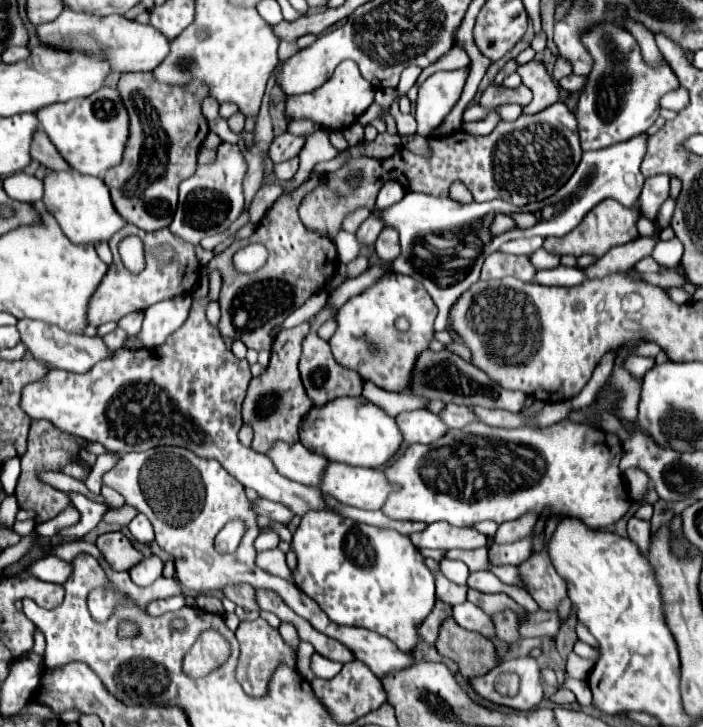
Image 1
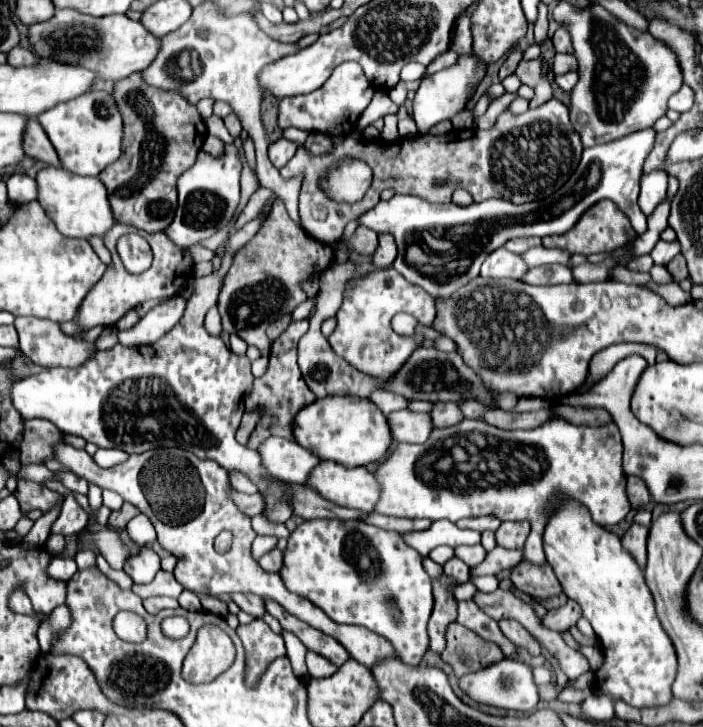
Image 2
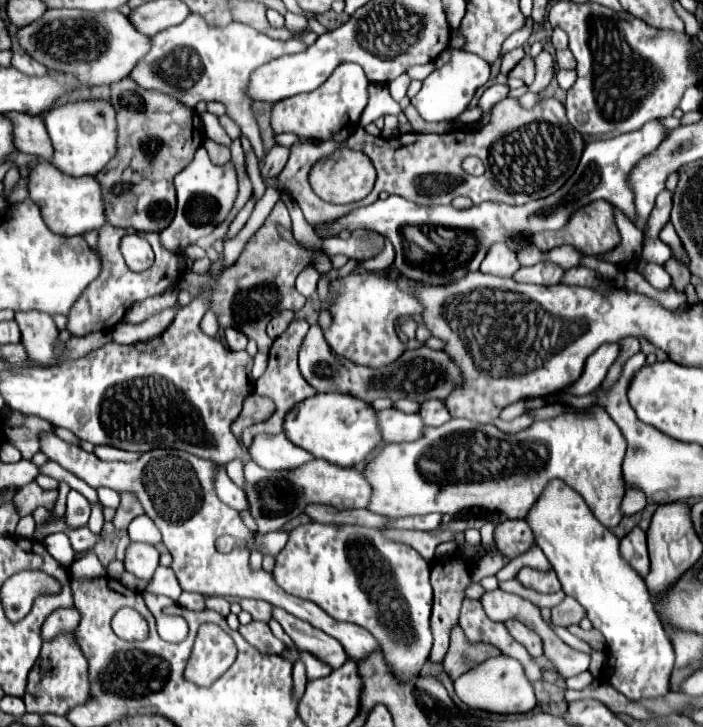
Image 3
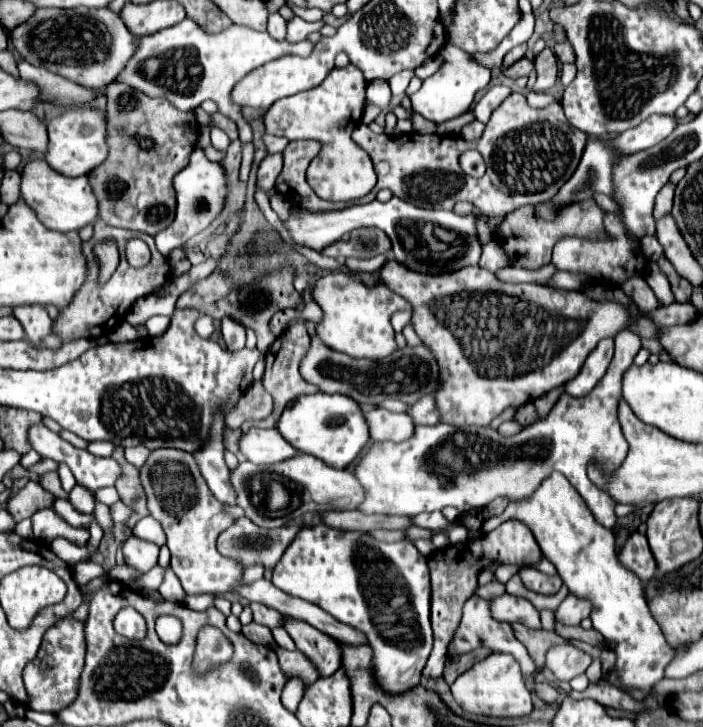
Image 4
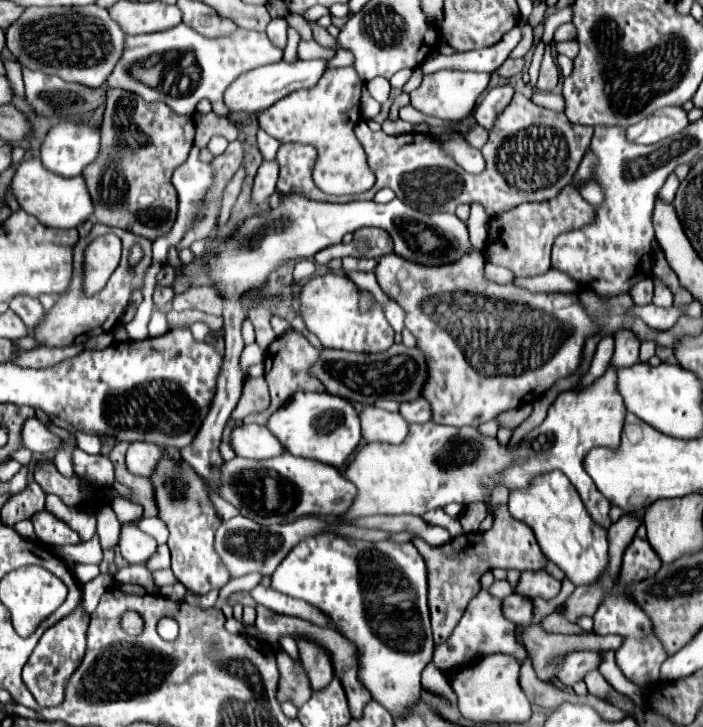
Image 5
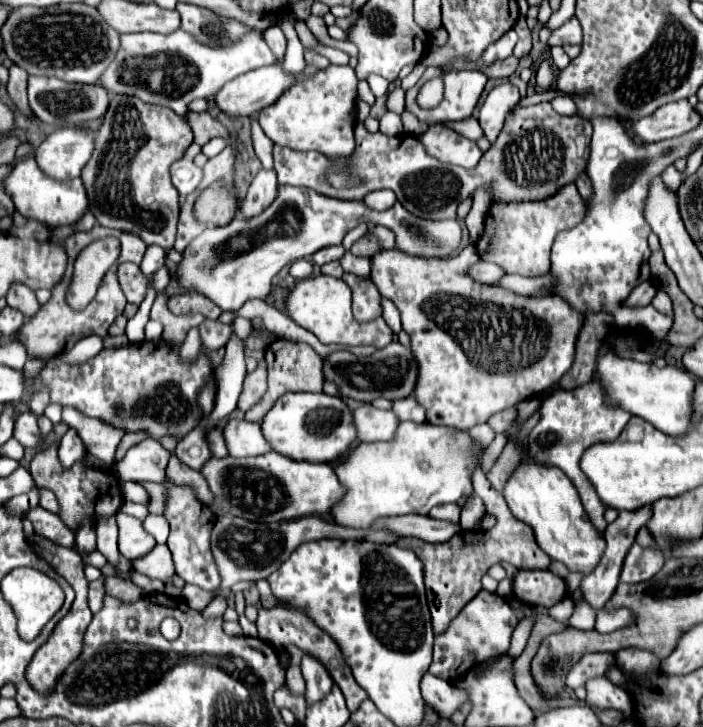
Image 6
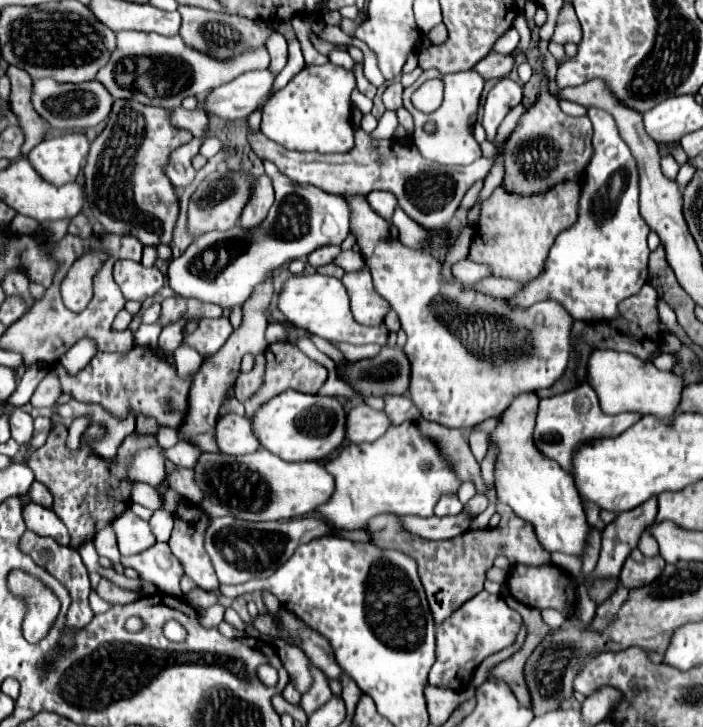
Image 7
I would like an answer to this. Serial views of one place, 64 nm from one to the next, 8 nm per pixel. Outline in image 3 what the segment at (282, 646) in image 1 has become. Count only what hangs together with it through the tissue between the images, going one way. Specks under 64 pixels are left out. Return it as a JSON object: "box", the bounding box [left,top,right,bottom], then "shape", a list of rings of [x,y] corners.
{"box":[238,620,286,656],"shape":[[[252,620],[248,626],[240,626],[238,632],[244,636],[244,640],[254,646],[262,656],[270,656],[270,654],[282,654],[286,650],[284,642],[278,640],[266,622],[256,622]]]}

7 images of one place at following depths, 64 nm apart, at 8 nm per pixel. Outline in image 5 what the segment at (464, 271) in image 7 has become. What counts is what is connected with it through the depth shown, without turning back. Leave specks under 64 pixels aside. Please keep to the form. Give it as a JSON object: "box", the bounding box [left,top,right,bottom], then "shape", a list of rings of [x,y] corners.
{"box":[486,264,514,284],"shape":[[[486,264],[486,274],[498,282],[498,284],[512,284],[514,282],[514,272],[510,272],[508,268],[502,268],[502,266],[496,266],[496,264]]]}

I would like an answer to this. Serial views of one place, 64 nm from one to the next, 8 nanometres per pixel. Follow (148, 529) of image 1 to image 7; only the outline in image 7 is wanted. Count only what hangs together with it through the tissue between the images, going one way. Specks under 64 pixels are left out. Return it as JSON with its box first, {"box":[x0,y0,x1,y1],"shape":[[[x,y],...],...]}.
{"box":[148,510,172,542],"shape":[[[156,510],[148,524],[150,524],[152,534],[156,536],[158,542],[166,542],[170,538],[170,532],[172,532],[172,514],[170,512]]]}

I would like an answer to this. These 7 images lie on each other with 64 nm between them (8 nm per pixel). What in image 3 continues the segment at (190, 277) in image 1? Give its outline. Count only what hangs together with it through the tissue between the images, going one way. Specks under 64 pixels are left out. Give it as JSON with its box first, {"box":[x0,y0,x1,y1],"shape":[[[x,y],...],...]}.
{"box":[68,224,182,336],"shape":[[[106,224],[98,236],[98,254],[100,254],[100,260],[102,260],[102,272],[100,276],[84,290],[84,296],[80,296],[80,300],[76,300],[76,304],[72,306],[72,312],[68,314],[68,330],[74,334],[74,336],[86,336],[90,332],[96,332],[96,330],[112,330],[122,318],[124,318],[124,310],[130,308],[134,302],[140,302],[140,300],[146,300],[146,298],[152,298],[152,296],[158,296],[174,286],[180,284],[180,278],[182,278],[182,270],[180,270],[180,260],[178,260],[178,252],[172,252],[168,248],[162,246],[160,242],[160,236],[158,234],[142,234],[154,254],[156,254],[156,260],[154,264],[144,270],[144,272],[132,272],[128,270],[128,266],[124,266],[124,258],[120,254],[120,248],[118,248],[118,242],[122,236],[126,234],[138,234],[134,232],[132,228],[116,228],[112,224]]]}

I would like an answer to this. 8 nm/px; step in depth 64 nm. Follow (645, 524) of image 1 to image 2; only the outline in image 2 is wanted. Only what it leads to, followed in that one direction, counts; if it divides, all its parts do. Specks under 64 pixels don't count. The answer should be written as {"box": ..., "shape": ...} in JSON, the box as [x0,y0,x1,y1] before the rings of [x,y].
{"box":[622,522,648,568],"shape":[[[636,522],[628,528],[628,532],[622,538],[622,544],[632,552],[632,556],[642,568],[646,564],[646,540],[648,540],[648,528]]]}

